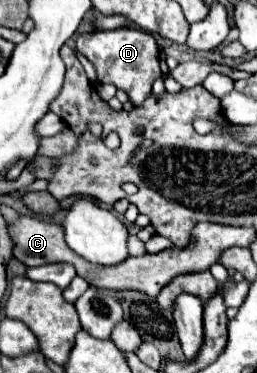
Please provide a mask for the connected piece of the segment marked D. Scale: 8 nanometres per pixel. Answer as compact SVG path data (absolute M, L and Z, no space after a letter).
M112 29L80 35L76 41L78 53L82 53L96 69L98 83L112 83L126 91L134 105L142 105L152 91L152 83L162 77L158 61L158 45L148 31L140 29Z

